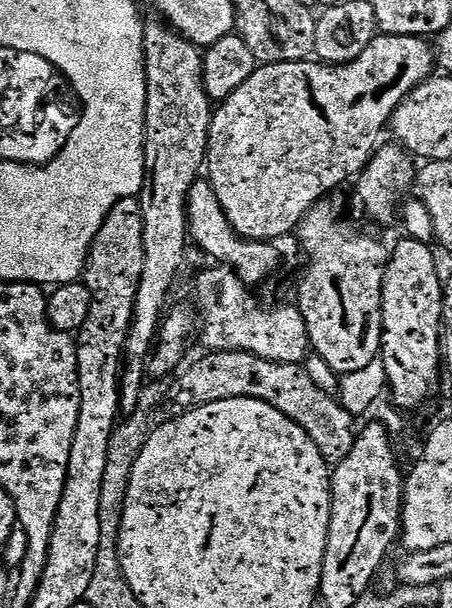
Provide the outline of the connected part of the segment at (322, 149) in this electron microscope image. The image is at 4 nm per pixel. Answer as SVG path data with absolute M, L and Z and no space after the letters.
M379 33L376 38L368 44L364 52L351 62L342 65L329 65L321 60L307 60L304 62L267 62L259 65L236 92L232 92L213 111L210 119L210 144L206 147L205 173L216 192L217 199L220 200L221 207L228 216L228 220L234 225L235 230L243 238L251 243L269 242L279 240L285 234L292 235L299 229L303 218L318 202L325 199L337 186L342 186L346 181L357 179L358 175L366 169L370 158L374 155L376 147L379 145L378 137L382 134L382 129L391 125L396 108L405 98L415 90L418 85L431 77L436 70L436 54L425 37L416 34L384 34Z

